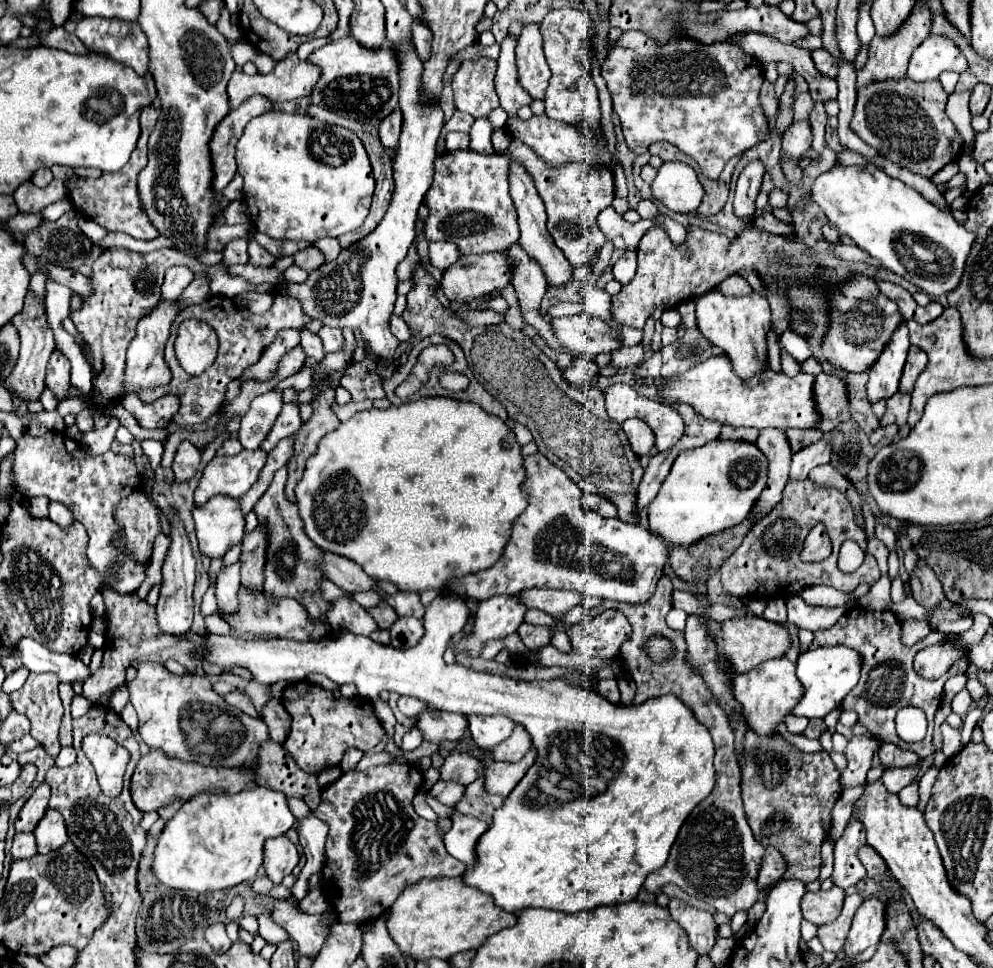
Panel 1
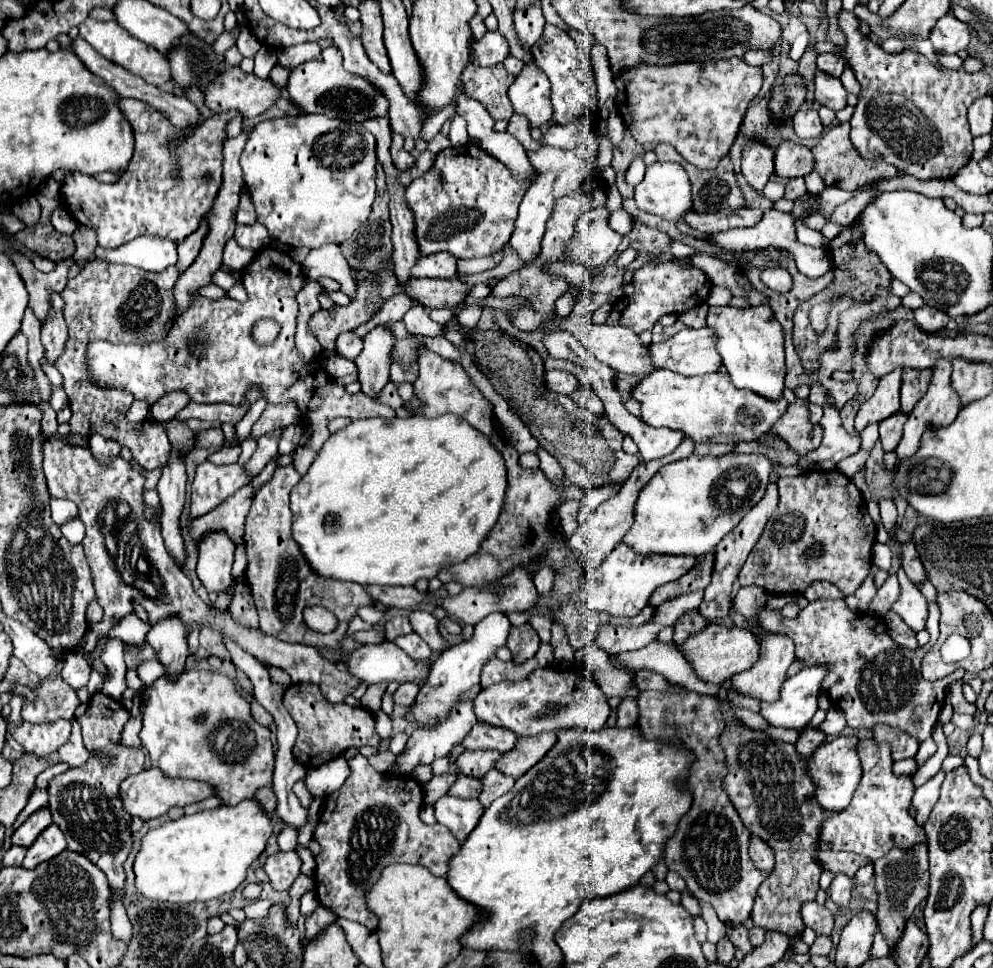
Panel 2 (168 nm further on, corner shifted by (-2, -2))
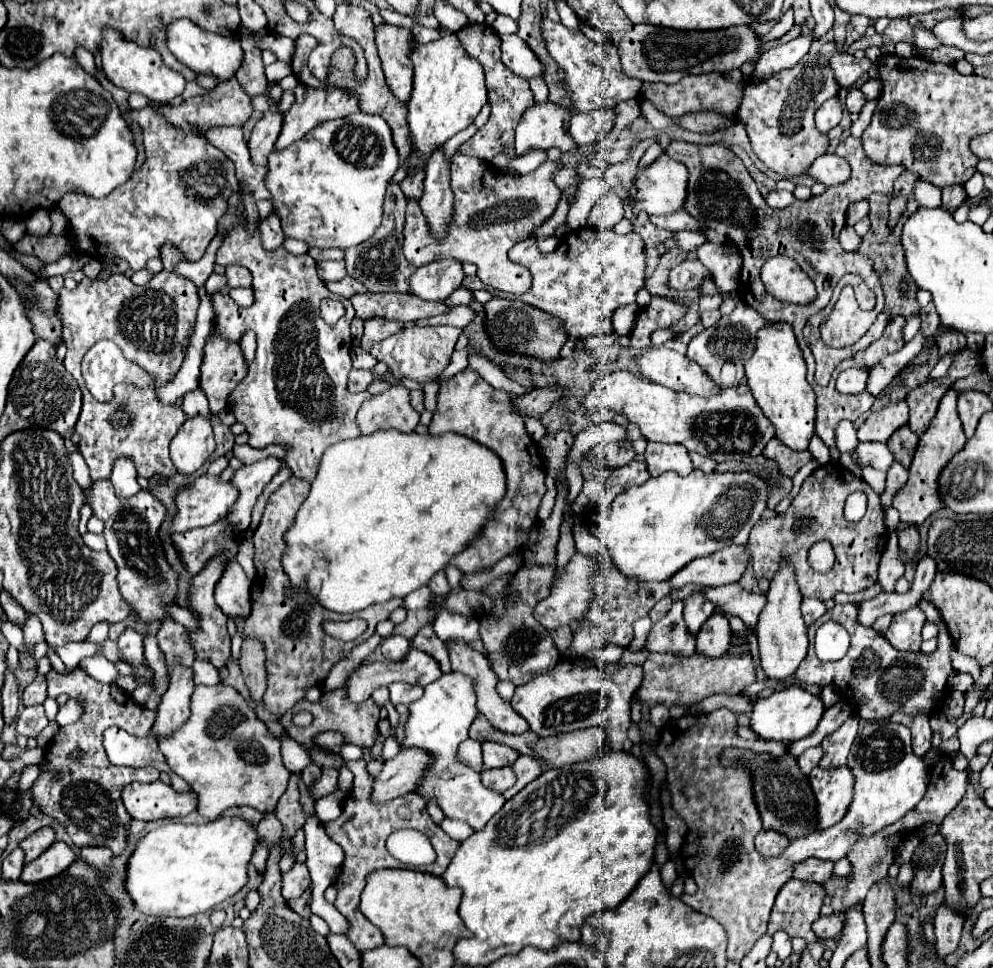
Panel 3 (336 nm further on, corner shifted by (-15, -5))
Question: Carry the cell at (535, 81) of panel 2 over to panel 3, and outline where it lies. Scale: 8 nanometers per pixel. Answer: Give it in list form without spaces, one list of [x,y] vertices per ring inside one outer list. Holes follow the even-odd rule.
[[[551,101],[533,103],[523,115],[515,131],[515,151],[525,153],[531,147],[559,147],[561,151],[571,151],[575,141],[569,135],[571,111]]]

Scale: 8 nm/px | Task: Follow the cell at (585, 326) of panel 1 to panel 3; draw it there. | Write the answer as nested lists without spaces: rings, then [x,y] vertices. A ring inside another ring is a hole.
[[[651,347],[645,355],[633,357],[633,363],[641,377],[673,391],[695,395],[713,395],[719,391],[719,387],[707,379],[705,371],[695,361],[667,347]]]

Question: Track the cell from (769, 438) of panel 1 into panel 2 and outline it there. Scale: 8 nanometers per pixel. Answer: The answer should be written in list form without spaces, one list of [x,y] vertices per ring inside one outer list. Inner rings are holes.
[[[770,484],[768,490],[766,490],[766,496],[762,498],[762,502],[758,502],[748,514],[746,514],[746,520],[742,520],[742,524],[738,524],[738,528],[734,528],[734,532],[730,532],[730,536],[726,536],[726,540],[722,540],[722,544],[718,544],[718,548],[714,550],[714,572],[712,572],[712,582],[708,584],[706,588],[706,594],[704,594],[704,600],[698,608],[700,616],[704,620],[708,620],[708,624],[712,622],[720,622],[728,616],[728,610],[730,610],[730,592],[732,592],[732,584],[742,568],[742,564],[746,562],[746,556],[750,554],[750,550],[754,548],[754,540],[758,540],[758,536],[762,534],[770,514],[774,512],[778,504],[778,488],[776,484]]]

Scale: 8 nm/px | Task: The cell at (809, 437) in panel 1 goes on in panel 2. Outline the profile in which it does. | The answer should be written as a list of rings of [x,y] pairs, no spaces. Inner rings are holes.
[[[764,434],[756,442],[742,442],[734,448],[734,452],[744,452],[744,454],[764,454],[774,466],[794,466],[798,462],[798,456],[788,448],[784,440],[780,440],[774,434]]]

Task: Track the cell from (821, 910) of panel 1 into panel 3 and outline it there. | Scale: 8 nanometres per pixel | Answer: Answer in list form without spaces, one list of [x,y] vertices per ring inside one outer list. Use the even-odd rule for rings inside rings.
[[[837,913],[829,915],[829,917],[819,917],[815,923],[813,923],[813,931],[819,939],[823,937],[837,937],[841,933],[841,927],[843,927],[843,921]]]

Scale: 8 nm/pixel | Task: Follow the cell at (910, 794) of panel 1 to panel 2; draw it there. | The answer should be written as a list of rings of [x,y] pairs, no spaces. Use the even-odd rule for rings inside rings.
[[[940,770],[932,780],[928,780],[924,786],[916,788],[914,792],[914,798],[912,798],[912,804],[916,806],[918,814],[916,814],[916,820],[918,820],[918,826],[924,826],[926,820],[928,820],[928,814],[932,810],[932,806],[936,804],[938,800],[938,794],[940,794],[940,784],[945,778],[945,772]]]

